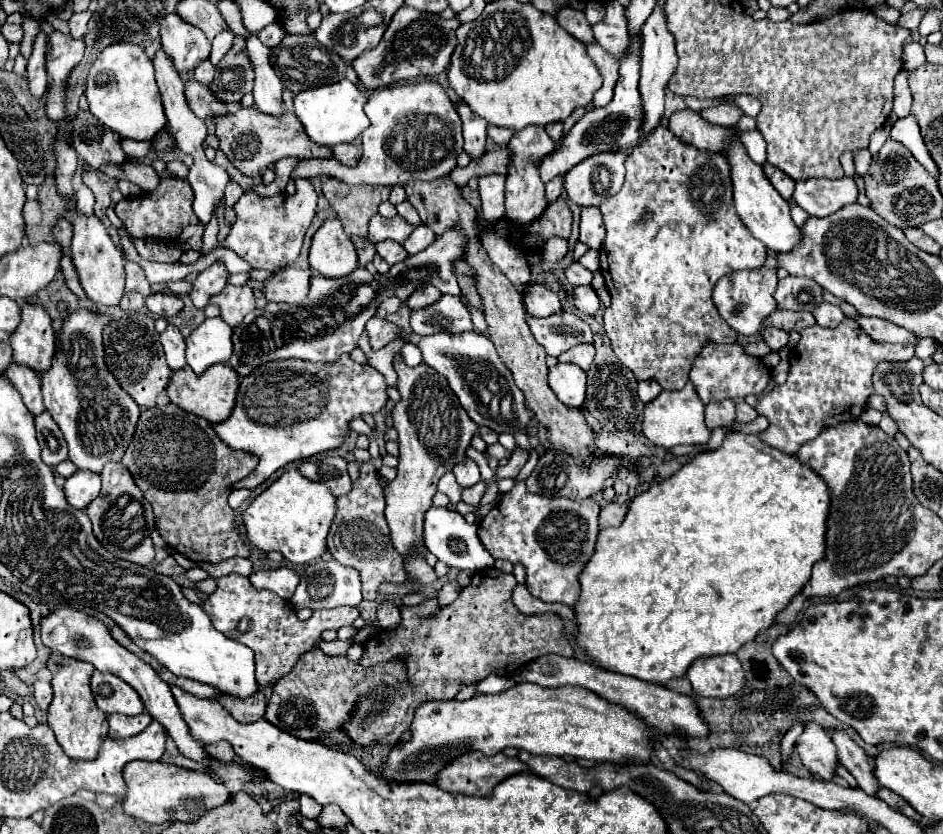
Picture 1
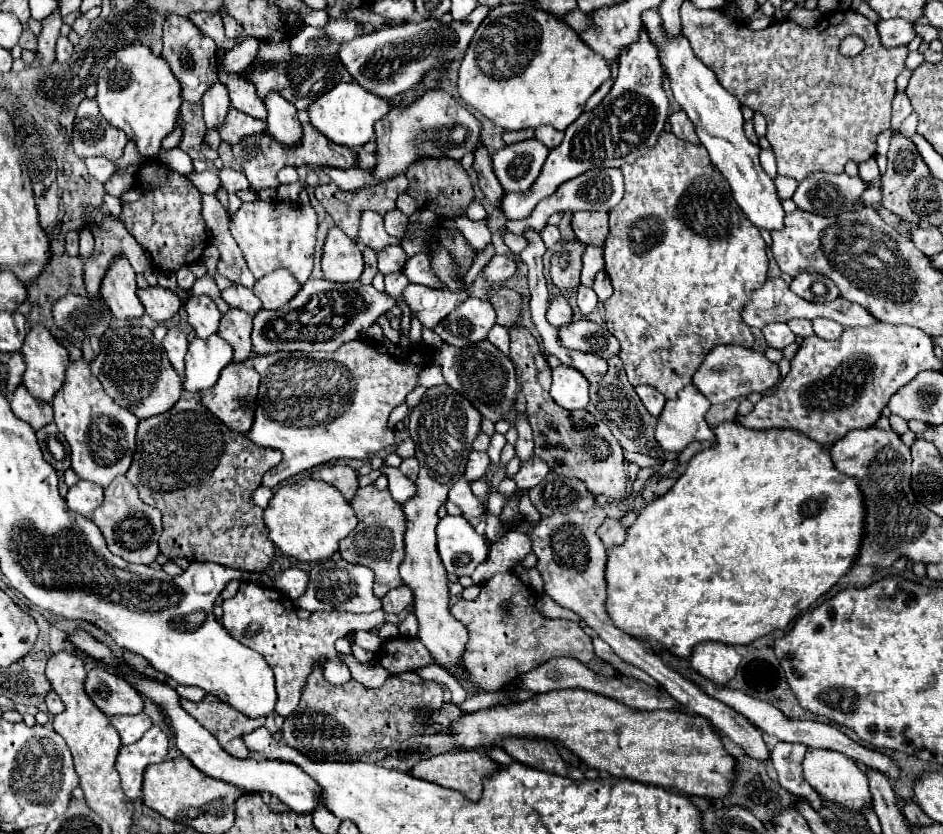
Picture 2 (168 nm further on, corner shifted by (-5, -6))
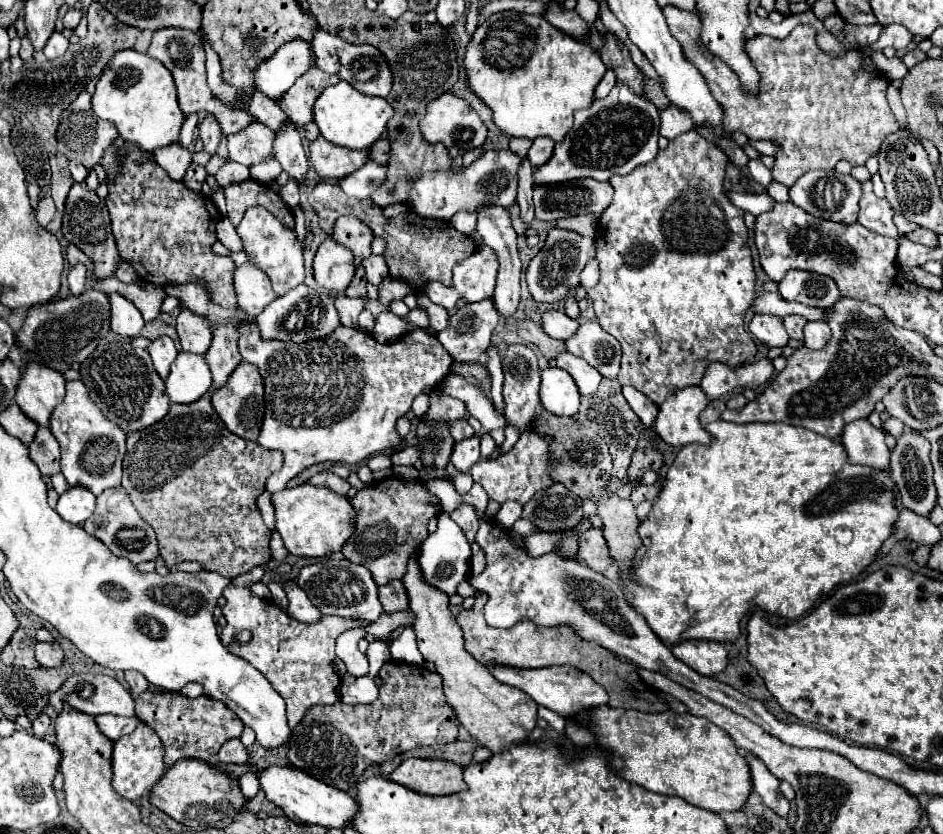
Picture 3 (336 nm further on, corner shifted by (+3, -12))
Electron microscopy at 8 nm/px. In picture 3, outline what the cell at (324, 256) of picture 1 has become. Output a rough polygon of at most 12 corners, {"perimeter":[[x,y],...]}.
{"perimeter":[[328,237],[316,251],[316,283],[344,291],[356,271],[350,249]]}

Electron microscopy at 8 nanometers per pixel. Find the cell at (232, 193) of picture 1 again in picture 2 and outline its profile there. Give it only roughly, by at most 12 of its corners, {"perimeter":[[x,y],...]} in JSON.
{"perimeter":[[220,169],[220,181],[228,193],[250,187],[246,175]]}

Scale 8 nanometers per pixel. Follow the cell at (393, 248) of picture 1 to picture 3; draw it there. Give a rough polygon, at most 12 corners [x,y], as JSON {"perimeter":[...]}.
{"perimeter":[[382,255],[362,259],[368,283],[380,285],[388,277]]}

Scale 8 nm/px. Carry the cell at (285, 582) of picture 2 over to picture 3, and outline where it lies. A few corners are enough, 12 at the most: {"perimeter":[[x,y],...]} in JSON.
{"perimeter":[[296,583],[284,585],[290,617],[302,623],[318,623],[322,613],[314,609]]}

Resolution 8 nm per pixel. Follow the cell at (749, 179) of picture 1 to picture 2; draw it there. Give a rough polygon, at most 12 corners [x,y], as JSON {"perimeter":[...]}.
{"perimeter":[[656,9],[642,23],[674,99],[760,231],[784,227],[782,199],[744,135],[734,95],[666,37]]}

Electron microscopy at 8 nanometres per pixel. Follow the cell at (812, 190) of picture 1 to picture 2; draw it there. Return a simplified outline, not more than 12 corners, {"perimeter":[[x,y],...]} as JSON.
{"perimeter":[[812,173],[792,199],[802,211],[836,217],[866,187],[846,173]]}

